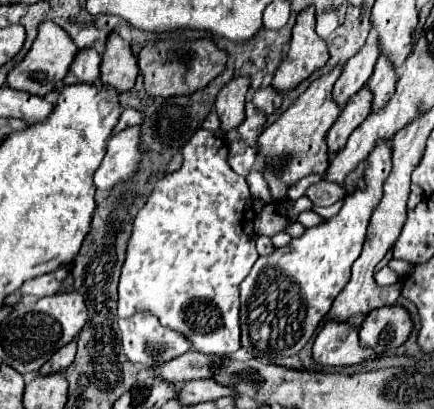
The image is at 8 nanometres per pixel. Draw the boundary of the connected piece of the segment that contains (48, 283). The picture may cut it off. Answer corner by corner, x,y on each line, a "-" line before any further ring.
58,268
56,272
50,272
50,274
44,274
40,278
34,278
34,280
24,282
24,286
20,290
24,294
34,294
38,298
52,296
52,294
58,294
62,290
62,282
68,276
70,276
70,270
68,268

